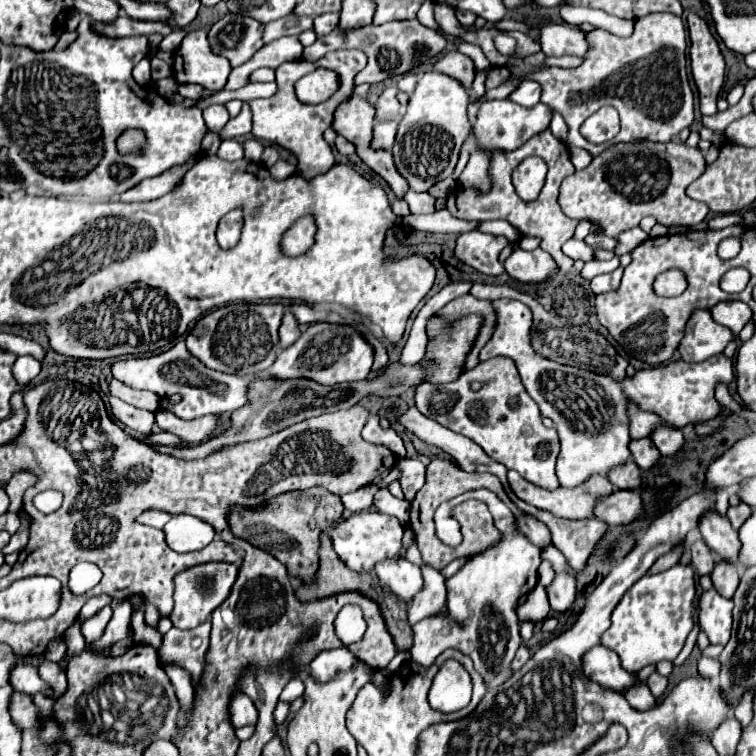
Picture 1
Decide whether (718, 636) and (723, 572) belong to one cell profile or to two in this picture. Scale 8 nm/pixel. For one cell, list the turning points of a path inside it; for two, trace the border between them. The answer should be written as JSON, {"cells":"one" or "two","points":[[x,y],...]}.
{"cells":"two","points":[[713,588],[716,589],[716,591],[720,593],[722,597],[732,600]]}

